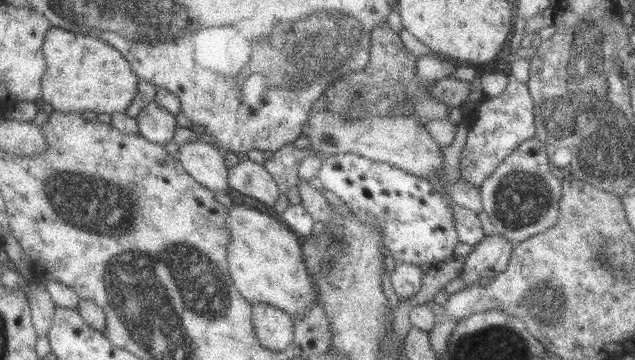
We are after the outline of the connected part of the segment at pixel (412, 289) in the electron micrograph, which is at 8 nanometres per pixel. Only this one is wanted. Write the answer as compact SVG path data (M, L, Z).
M400 261L390 276L400 300L415 298L425 286L426 272L420 265Z

